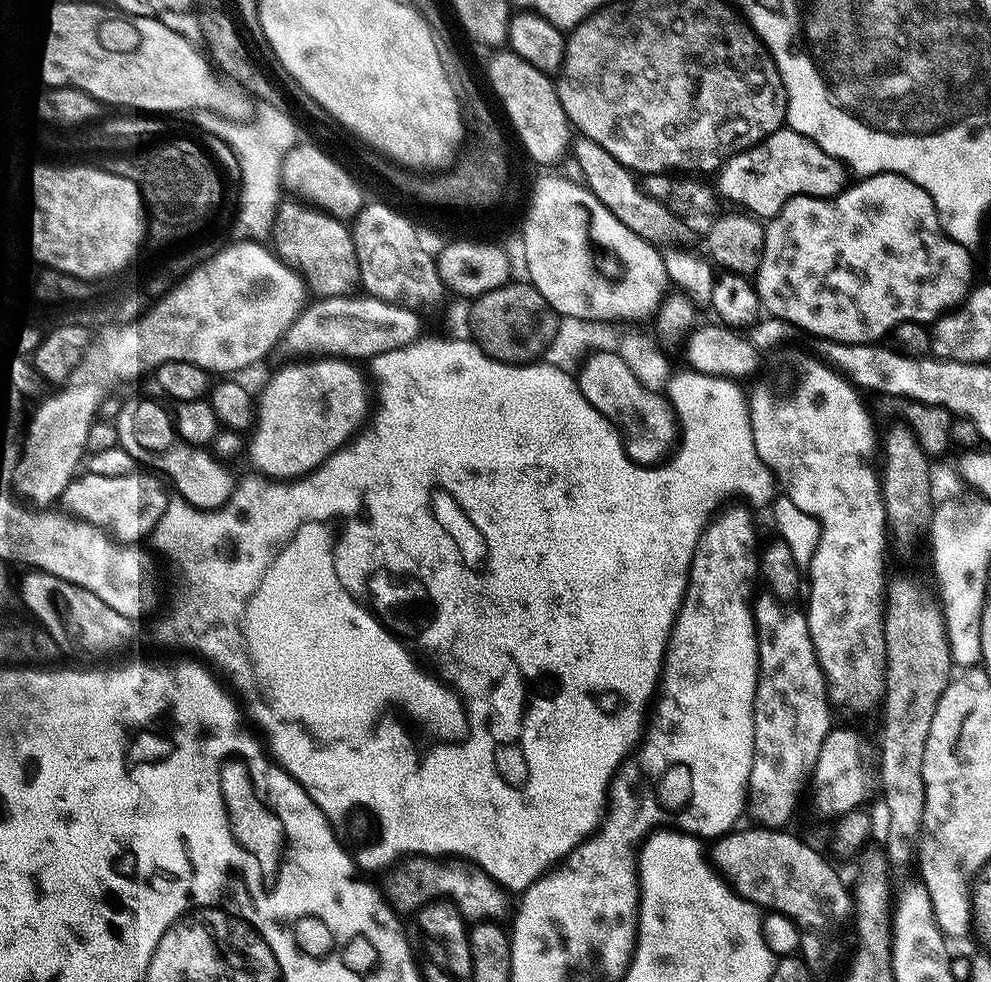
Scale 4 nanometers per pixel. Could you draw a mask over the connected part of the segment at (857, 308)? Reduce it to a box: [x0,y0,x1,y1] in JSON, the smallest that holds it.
[754,172,974,344]

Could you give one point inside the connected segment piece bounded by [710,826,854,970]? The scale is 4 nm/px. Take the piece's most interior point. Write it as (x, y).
(777, 872)

